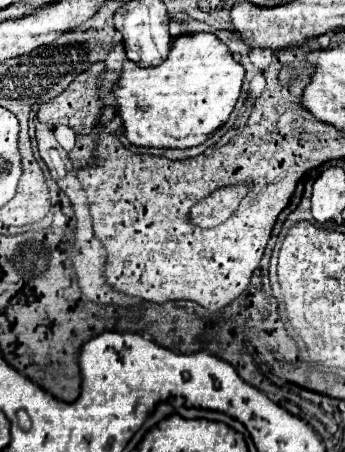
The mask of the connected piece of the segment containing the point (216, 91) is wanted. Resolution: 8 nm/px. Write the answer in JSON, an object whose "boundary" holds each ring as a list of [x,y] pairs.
{"boundary":[[[210,32],[178,36],[172,42],[168,58],[150,68],[142,68],[132,60],[124,62],[124,70],[118,78],[116,88],[116,108],[124,120],[124,134],[136,146],[154,146],[154,148],[190,148],[208,140],[222,124],[228,122],[228,116],[234,110],[234,104],[240,96],[244,82],[244,66],[232,56],[228,46]]]}

